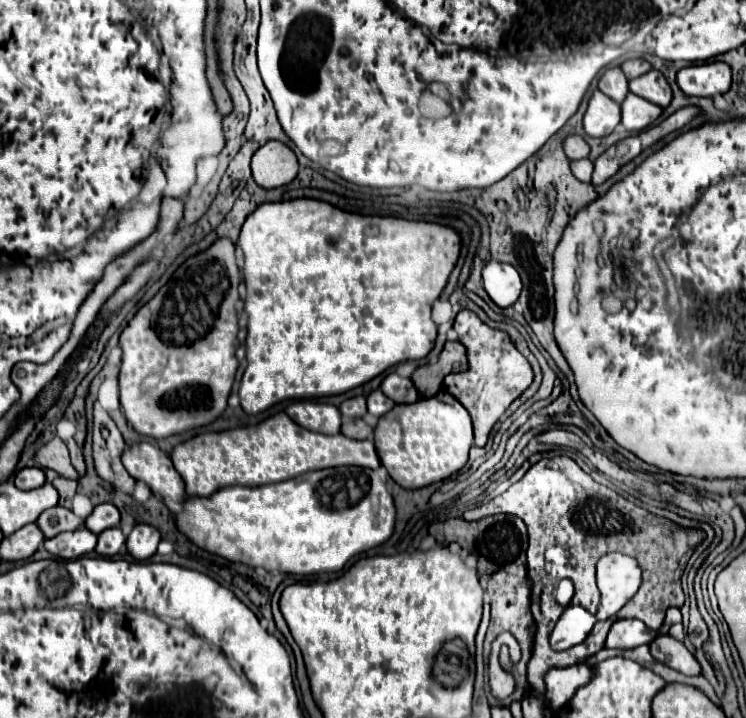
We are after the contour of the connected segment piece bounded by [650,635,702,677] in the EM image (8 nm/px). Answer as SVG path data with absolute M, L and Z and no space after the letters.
M660 635L650 643L652 657L688 677L702 675L702 667L696 661L696 657L682 645L682 641L670 637L670 635Z

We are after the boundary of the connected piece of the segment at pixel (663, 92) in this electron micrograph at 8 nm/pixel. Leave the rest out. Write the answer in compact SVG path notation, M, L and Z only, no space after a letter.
M648 71L644 75L640 75L638 79L630 81L630 91L638 97L648 99L650 103L656 103L658 107L668 107L670 99L672 99L672 91L670 85L666 83L664 75L658 71Z

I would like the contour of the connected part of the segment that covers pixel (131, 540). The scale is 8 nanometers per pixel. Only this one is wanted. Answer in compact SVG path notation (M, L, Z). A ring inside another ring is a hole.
M136 525L132 529L132 533L128 535L126 539L126 547L128 547L128 553L138 559L138 561L144 561L144 559L150 559L154 553L156 553L156 547L160 543L160 533L156 527L152 525Z

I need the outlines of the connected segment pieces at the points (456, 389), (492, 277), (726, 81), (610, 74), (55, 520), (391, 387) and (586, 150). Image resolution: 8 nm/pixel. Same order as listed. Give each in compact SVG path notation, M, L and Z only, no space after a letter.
M462 309L456 315L454 331L458 333L458 341L466 347L468 369L462 373L446 375L444 389L468 409L474 423L474 443L478 447L484 447L500 415L510 407L514 399L518 399L530 387L534 371L528 359L520 355L520 351L514 347L510 335L506 331L488 327L484 321L478 319L474 311Z
M490 259L484 265L482 281L486 293L498 307L514 305L522 291L522 281L518 271L510 263L502 263L496 259Z
M722 61L690 65L678 71L678 87L692 97L716 97L730 87L730 67Z
M612 67L612 69L608 69L602 75L602 79L598 83L598 89L604 95L608 95L612 101L622 103L624 97L628 95L628 79L624 77L624 73L622 73L620 67Z
M56 505L56 507L50 507L48 511L44 511L40 515L38 523L40 523L40 529L42 529L44 537L50 539L50 537L54 537L62 531L76 531L84 523L84 519L74 515L72 509Z
M398 373L386 375L386 379L380 385L382 393L388 395L394 403L416 403L420 399L414 383L406 377L400 377Z
M570 135L564 139L564 151L568 155L568 159L576 161L576 159L584 159L590 155L590 147L588 143L580 137L580 135Z

